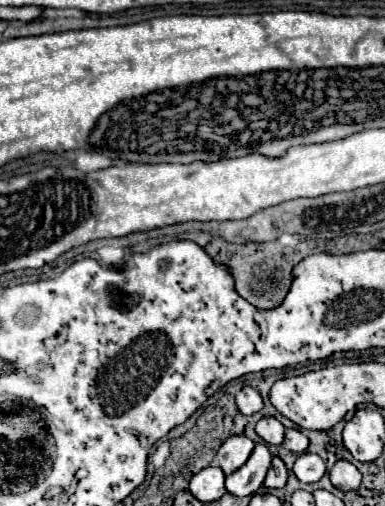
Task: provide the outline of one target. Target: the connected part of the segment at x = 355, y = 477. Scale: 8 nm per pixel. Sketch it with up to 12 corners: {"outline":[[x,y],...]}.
{"outline":[[337,460],[329,476],[339,490],[357,490],[361,472]]}

